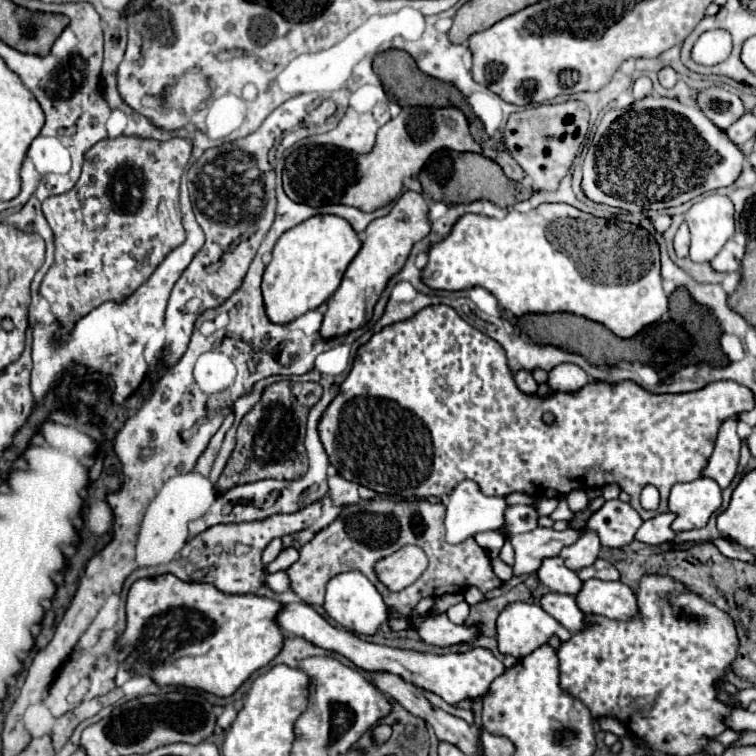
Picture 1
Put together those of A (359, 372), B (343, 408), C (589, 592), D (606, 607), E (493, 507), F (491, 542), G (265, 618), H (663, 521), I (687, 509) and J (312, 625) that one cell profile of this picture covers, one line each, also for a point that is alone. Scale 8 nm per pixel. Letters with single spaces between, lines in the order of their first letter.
A B
C D
E
F
G
H
I
J

